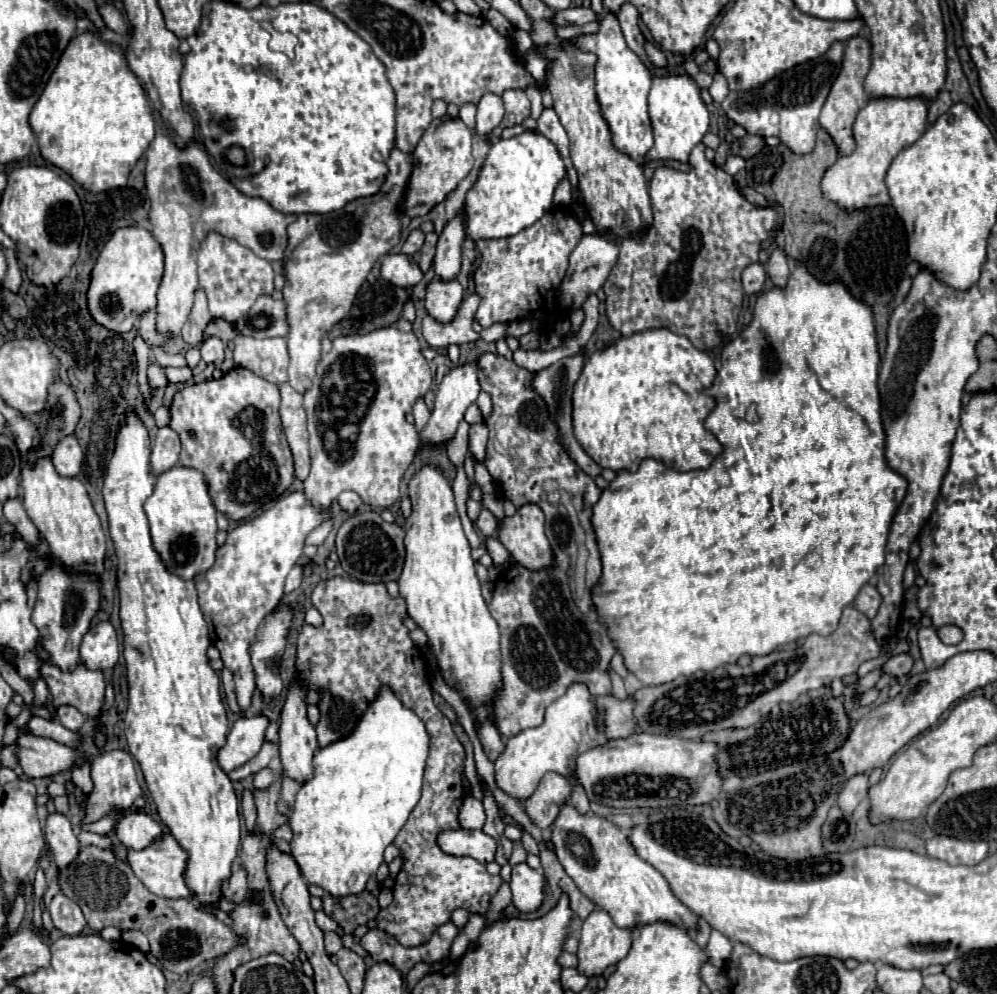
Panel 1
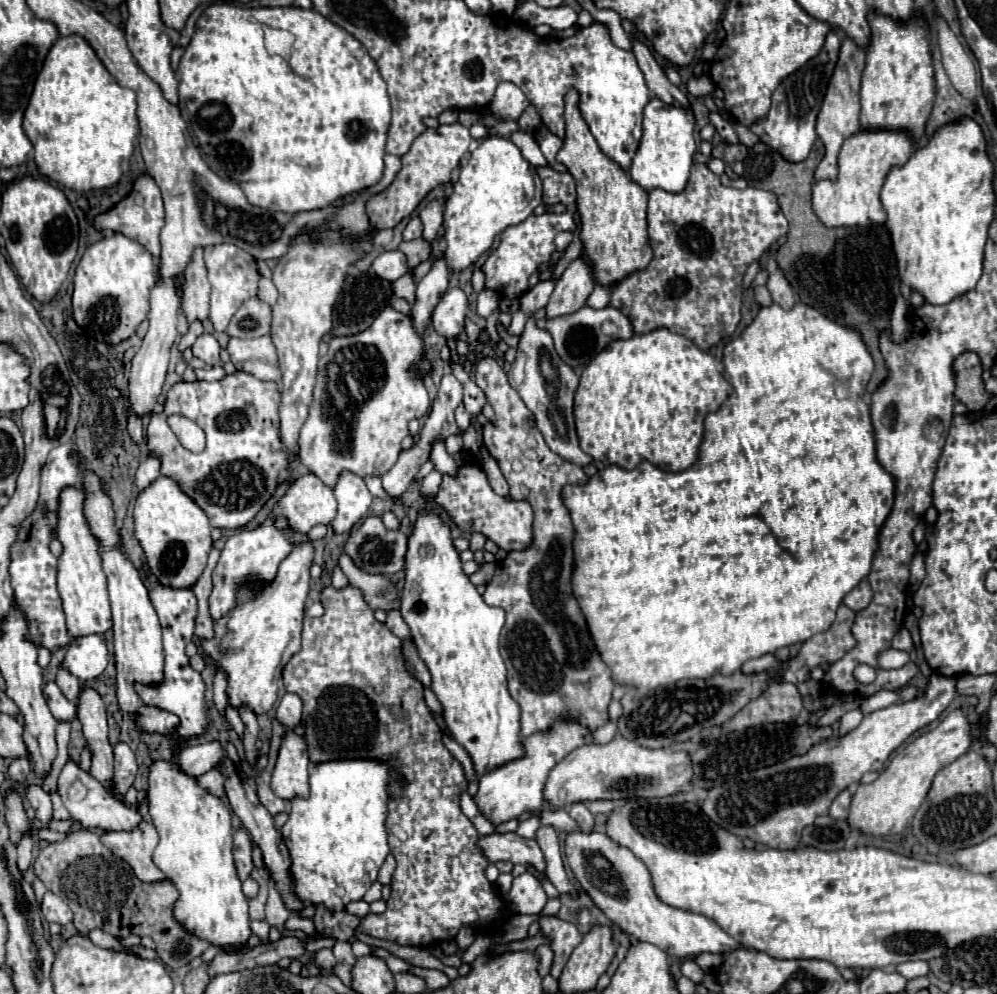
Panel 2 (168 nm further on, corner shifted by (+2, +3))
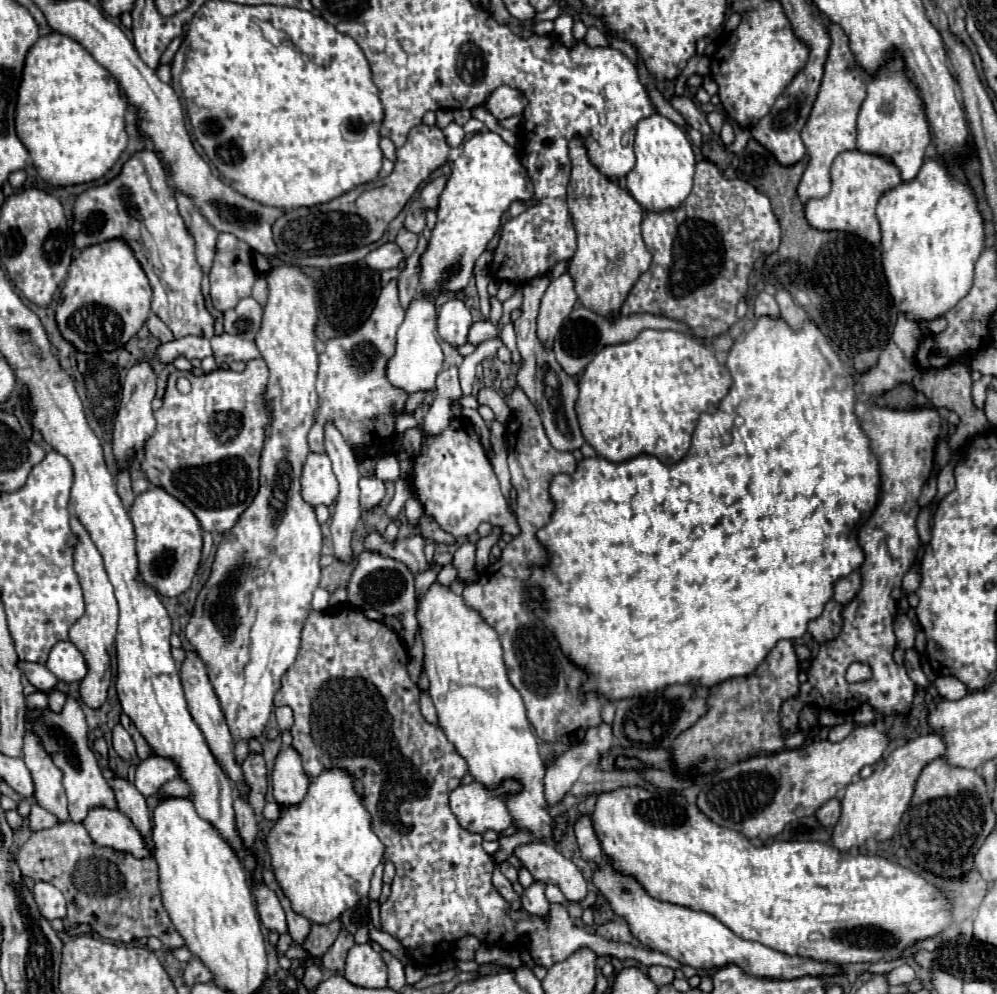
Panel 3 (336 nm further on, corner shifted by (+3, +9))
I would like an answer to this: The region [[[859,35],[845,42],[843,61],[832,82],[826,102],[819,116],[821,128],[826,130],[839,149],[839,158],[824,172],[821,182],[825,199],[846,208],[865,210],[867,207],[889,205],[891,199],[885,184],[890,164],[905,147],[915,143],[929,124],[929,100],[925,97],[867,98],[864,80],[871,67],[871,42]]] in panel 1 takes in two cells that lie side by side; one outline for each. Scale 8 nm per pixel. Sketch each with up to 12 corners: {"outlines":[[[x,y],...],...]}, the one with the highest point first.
{"outlines":[[[845,42],[843,61],[819,116],[839,149],[856,147],[853,125],[865,105],[871,42]],[[925,97],[866,98],[825,199],[889,205],[890,164],[929,124]]]}

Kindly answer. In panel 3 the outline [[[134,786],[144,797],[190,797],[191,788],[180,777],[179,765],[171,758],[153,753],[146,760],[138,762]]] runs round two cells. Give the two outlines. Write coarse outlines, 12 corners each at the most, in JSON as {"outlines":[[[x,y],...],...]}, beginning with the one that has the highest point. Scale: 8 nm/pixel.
{"outlines":[[[155,753],[138,762],[134,786],[157,796],[180,777],[175,760]],[[183,777],[165,783],[157,797],[190,797],[191,788]]]}

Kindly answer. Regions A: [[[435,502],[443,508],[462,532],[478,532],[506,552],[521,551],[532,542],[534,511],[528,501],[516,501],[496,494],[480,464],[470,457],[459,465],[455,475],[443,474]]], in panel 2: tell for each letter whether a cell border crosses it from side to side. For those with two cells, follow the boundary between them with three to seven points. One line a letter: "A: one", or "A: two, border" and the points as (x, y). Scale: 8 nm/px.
A: one

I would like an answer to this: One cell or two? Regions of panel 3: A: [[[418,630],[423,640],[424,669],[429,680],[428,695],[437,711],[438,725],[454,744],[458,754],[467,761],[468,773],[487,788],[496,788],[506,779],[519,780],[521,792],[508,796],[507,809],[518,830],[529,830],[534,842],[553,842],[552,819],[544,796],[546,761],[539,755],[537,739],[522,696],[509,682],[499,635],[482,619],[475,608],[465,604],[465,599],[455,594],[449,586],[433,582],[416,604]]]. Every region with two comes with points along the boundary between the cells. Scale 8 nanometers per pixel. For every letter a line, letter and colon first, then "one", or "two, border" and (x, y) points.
A: one

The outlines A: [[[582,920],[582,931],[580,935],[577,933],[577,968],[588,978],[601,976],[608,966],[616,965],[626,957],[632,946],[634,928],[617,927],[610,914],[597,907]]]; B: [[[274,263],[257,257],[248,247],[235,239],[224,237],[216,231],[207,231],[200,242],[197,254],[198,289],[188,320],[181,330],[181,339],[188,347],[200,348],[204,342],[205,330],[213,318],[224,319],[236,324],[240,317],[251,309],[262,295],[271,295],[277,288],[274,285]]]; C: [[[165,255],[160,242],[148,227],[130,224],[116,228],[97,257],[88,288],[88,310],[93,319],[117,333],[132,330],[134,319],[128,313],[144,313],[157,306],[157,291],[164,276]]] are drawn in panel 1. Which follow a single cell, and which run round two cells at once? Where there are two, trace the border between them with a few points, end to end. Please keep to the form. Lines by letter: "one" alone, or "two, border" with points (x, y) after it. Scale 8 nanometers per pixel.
A: one
B: two, border (198, 289), (203, 292), (206, 298), (207, 309), (212, 318)
C: one

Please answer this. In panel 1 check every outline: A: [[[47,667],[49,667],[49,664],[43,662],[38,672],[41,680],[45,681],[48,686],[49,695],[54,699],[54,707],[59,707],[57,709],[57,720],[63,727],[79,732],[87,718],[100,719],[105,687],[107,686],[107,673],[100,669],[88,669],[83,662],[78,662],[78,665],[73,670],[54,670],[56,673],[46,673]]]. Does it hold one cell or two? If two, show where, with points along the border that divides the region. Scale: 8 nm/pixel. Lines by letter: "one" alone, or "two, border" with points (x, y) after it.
A: two, border (59, 708), (64, 704), (69, 704), (74, 706), (86, 718)

